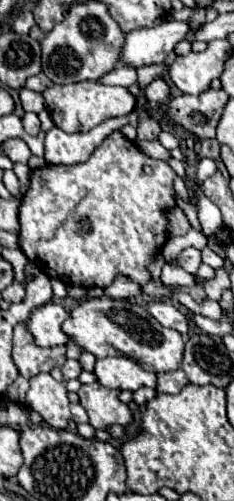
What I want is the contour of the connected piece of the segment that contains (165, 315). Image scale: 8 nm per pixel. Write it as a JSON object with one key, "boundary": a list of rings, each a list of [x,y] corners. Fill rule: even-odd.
{"boundary":[[[151,301],[147,305],[147,311],[163,325],[169,329],[175,329],[179,333],[187,333],[189,329],[189,319],[183,311],[179,311],[177,307],[173,307],[171,303],[161,303],[161,301]]]}

